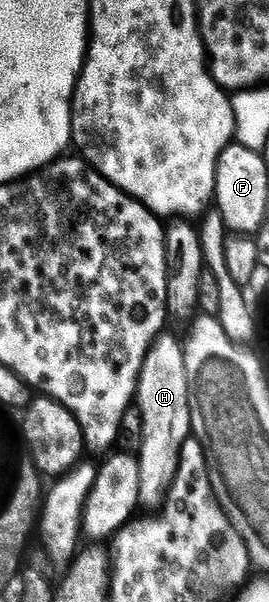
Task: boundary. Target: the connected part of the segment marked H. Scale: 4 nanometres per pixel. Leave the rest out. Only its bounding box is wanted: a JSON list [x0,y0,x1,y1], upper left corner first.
[136,334,191,509]

